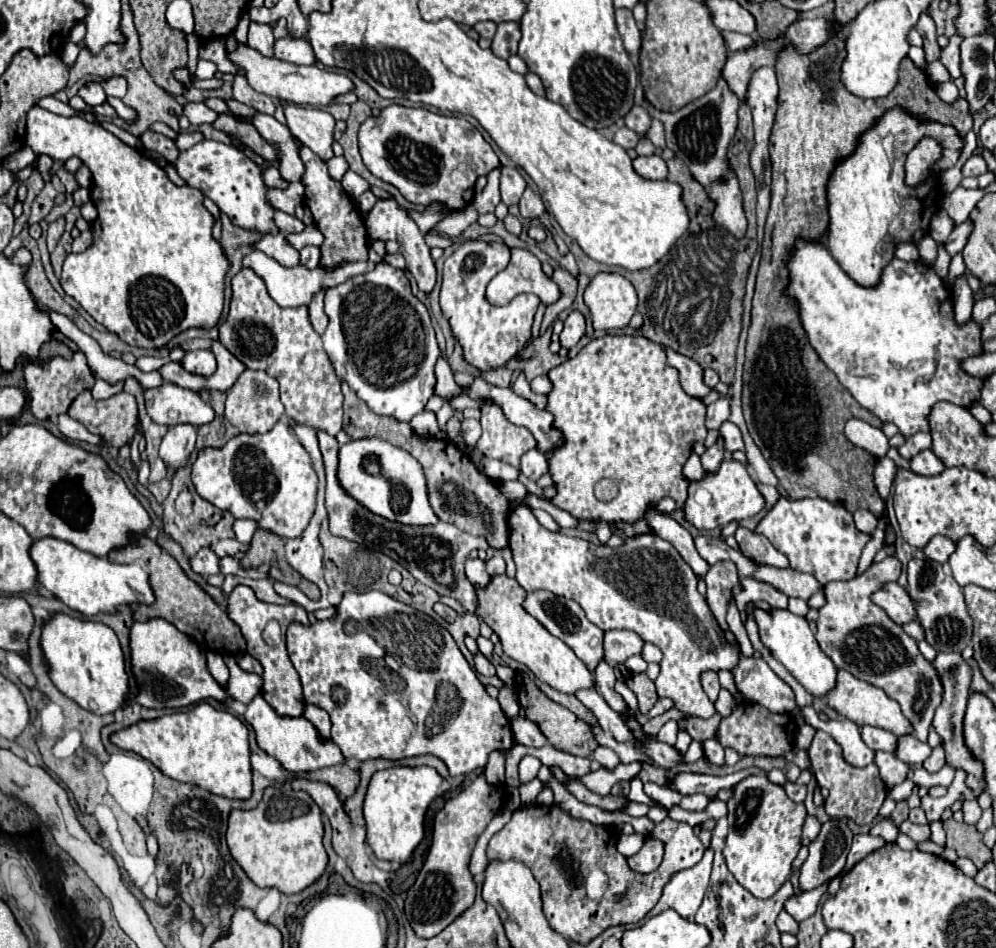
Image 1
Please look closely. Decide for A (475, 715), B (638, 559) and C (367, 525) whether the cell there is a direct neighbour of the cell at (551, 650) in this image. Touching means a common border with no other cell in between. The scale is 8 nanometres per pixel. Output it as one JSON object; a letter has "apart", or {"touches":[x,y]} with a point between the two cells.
{"A":"apart","B":{"touches":[520,584]},"C":{"touches":[477,600]}}

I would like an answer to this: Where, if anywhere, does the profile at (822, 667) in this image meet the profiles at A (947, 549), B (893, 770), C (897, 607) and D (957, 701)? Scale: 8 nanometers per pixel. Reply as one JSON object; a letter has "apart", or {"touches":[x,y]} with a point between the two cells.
{"A":"apart","B":"apart","C":"apart","D":"apart"}

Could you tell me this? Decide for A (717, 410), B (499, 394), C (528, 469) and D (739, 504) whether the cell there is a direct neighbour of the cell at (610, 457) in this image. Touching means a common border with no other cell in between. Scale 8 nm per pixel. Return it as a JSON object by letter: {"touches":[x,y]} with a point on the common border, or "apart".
{"A":{"touches":[705,417]},"B":{"touches":[557,428]},"C":{"touches":[548,462]},"D":{"touches":[687,495]}}

